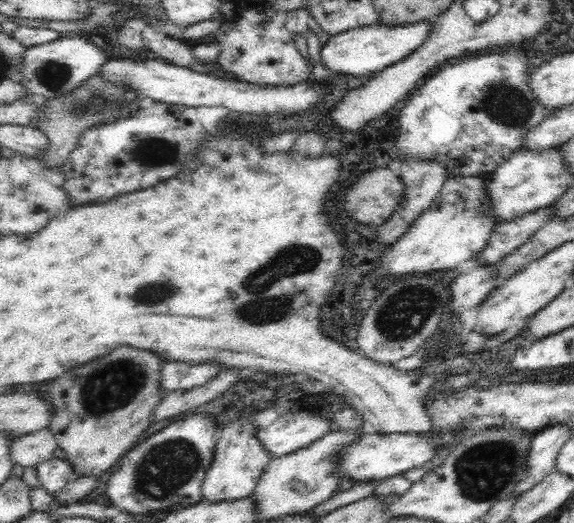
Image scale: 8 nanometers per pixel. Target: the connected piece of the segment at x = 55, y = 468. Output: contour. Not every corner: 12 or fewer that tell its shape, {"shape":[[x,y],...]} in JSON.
{"shape":[[53,456],[35,466],[51,494],[74,478],[68,459]]}

